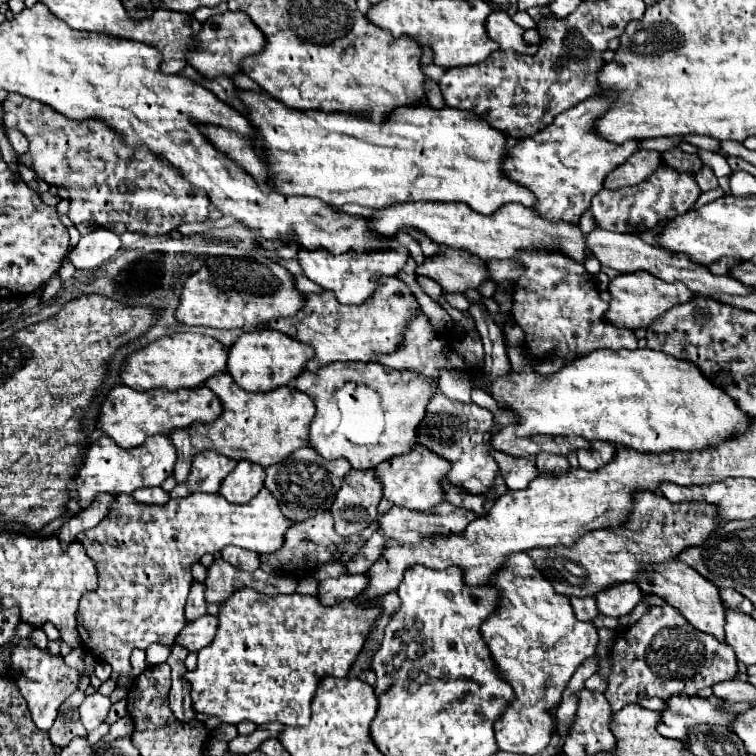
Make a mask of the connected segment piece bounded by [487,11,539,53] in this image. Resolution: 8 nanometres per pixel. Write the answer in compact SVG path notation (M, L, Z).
M493 11L487 19L487 33L493 41L501 45L501 49L515 49L519 53L537 53L539 45L535 49L525 43L523 39L523 27L511 21L511 17L505 11Z

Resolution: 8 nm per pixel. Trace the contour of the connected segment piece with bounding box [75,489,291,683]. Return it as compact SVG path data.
M261 489L249 503L233 505L225 501L223 495L215 493L193 493L185 499L169 499L165 505L145 505L137 503L131 495L115 495L113 505L109 505L107 517L93 529L81 531L75 539L83 543L87 555L93 559L99 575L99 587L95 593L87 593L79 601L77 631L81 643L95 659L109 663L113 671L121 673L119 683L129 683L129 655L133 649L147 649L151 643L171 647L175 635L185 627L185 599L193 585L191 565L199 561L205 553L217 553L227 545L243 547L255 553L273 553L283 545L283 535L291 523L283 517L275 497Z

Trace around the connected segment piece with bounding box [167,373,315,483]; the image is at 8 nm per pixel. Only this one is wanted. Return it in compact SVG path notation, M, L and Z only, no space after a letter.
M227 373L209 377L209 381L205 381L205 387L217 393L223 413L221 417L217 417L217 421L209 421L209 425L189 425L189 429L177 429L167 435L177 449L177 457L189 461L187 465L181 465L181 459L177 459L177 465L185 467L175 469L175 479L179 483L183 483L189 475L191 459L195 453L214 450L235 460L249 459L251 463L269 467L283 461L293 451L309 445L307 435L309 423L315 415L315 405L305 393L293 387L277 387L269 393L247 393L237 383L233 383Z

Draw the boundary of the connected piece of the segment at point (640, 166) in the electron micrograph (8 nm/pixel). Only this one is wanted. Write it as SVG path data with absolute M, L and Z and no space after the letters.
M637 151L623 165L613 169L605 177L605 189L619 189L625 185L637 185L645 181L661 163L661 153L657 151Z

